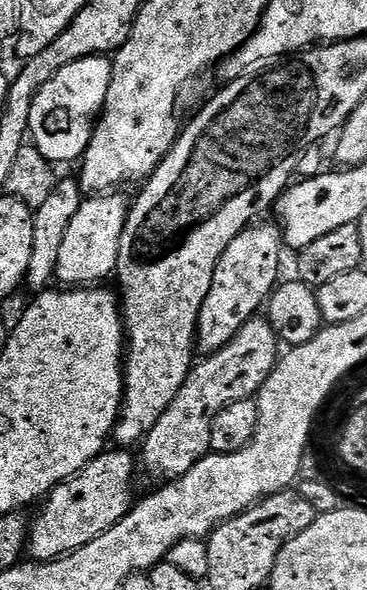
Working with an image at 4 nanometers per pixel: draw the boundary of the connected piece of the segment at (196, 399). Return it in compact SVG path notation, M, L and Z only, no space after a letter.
M261 315L255 316L241 328L239 335L227 343L217 353L210 353L198 360L193 370L187 375L179 395L171 402L171 407L163 411L159 423L151 427L143 444L140 446L139 461L157 480L157 483L171 482L187 475L195 463L209 456L211 452L211 425L215 415L236 401L248 401L256 398L267 383L271 371L279 360L279 342L277 332L271 323Z

